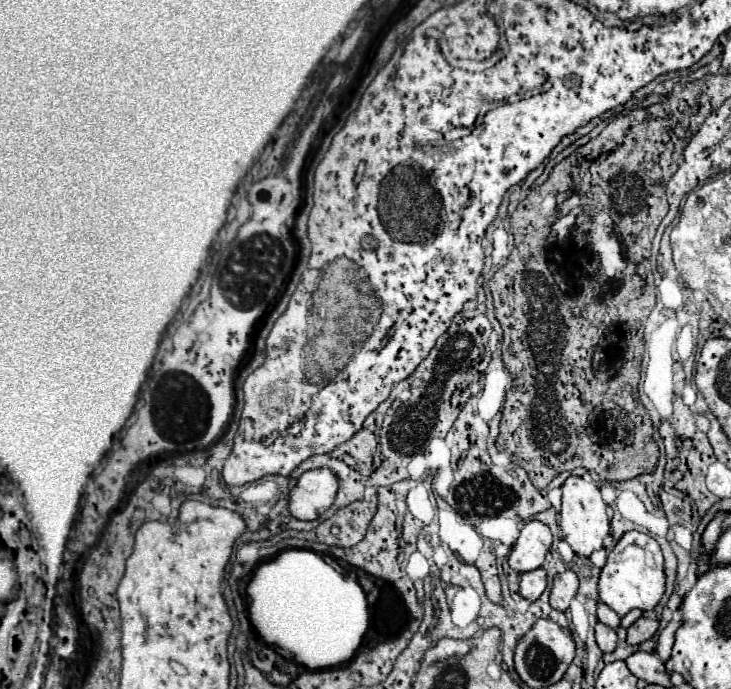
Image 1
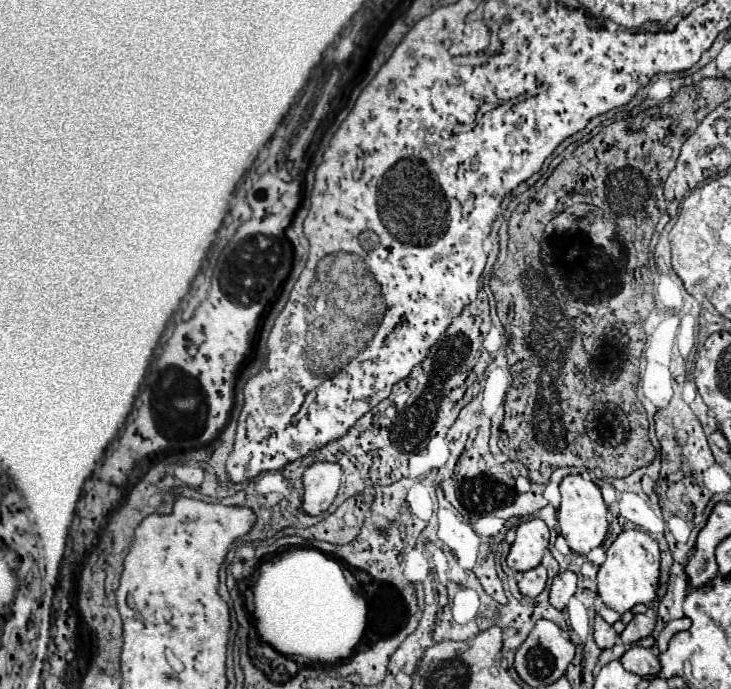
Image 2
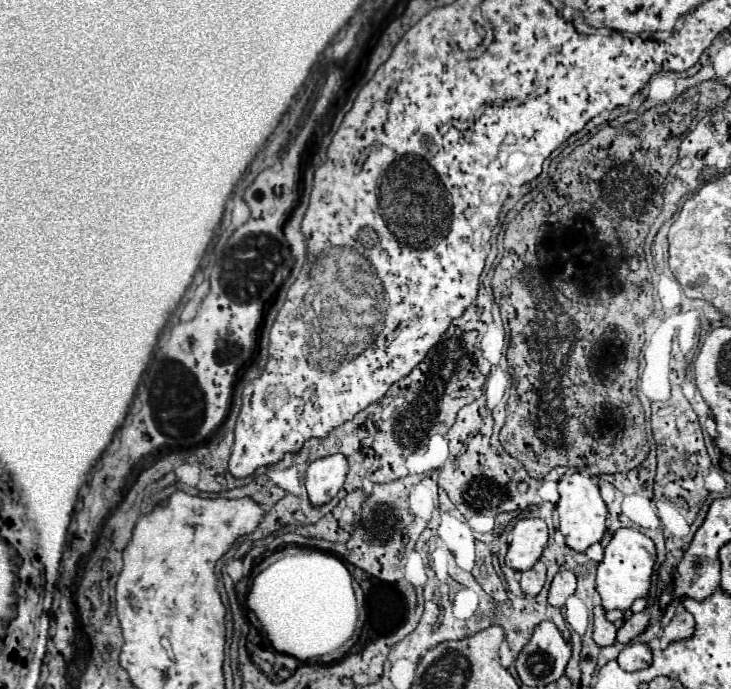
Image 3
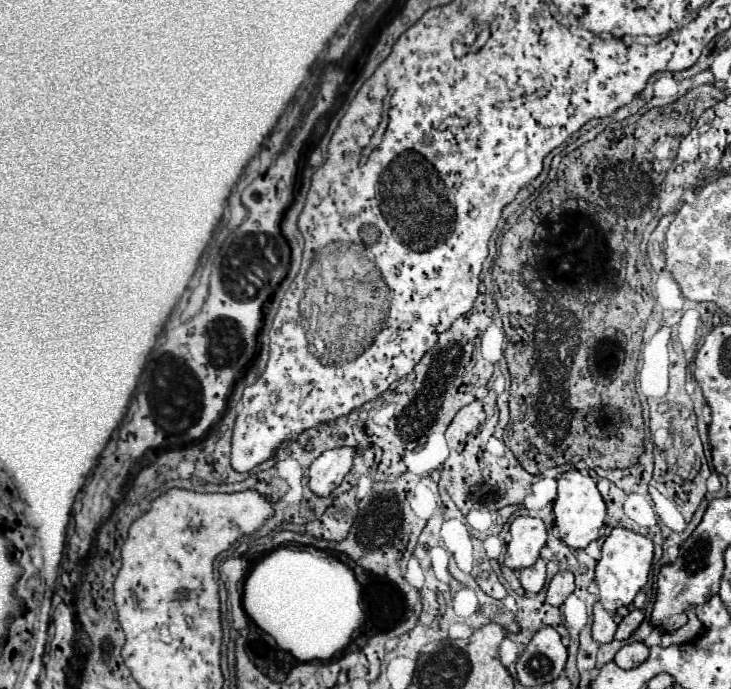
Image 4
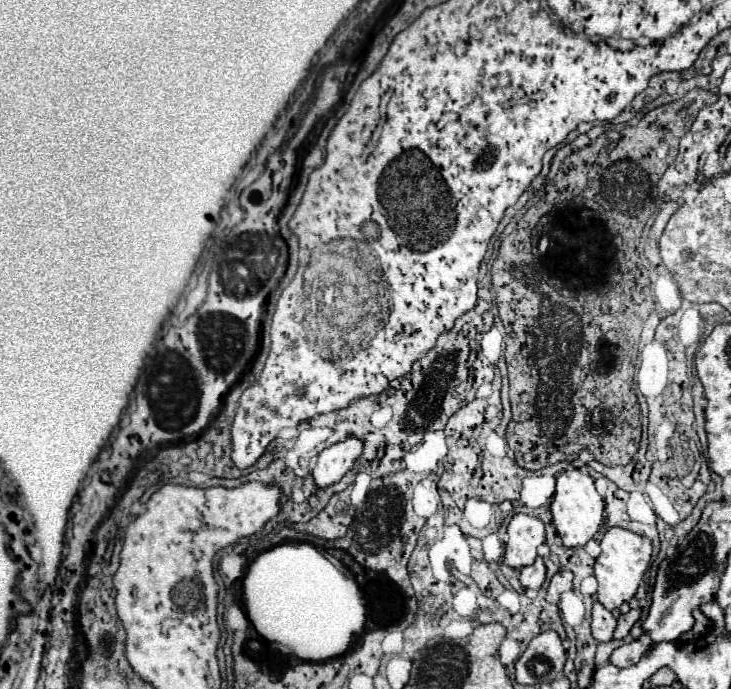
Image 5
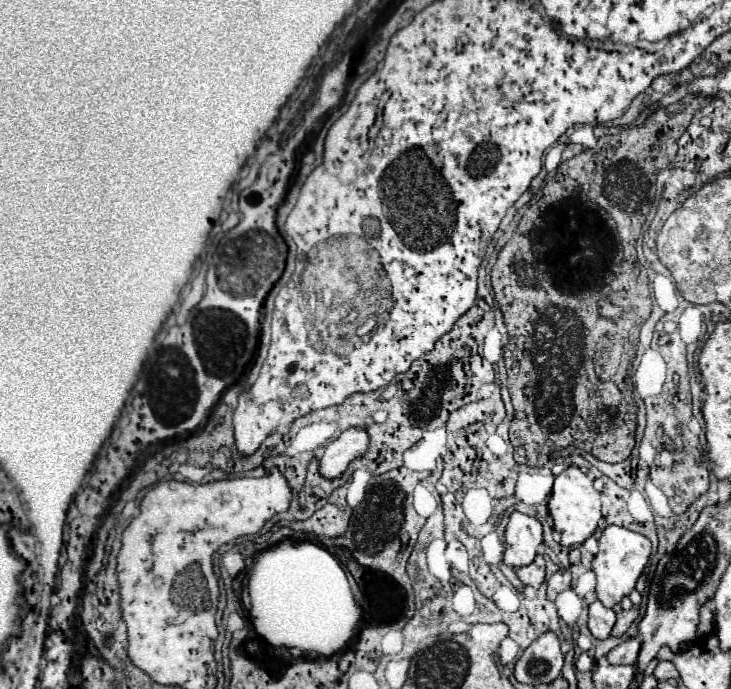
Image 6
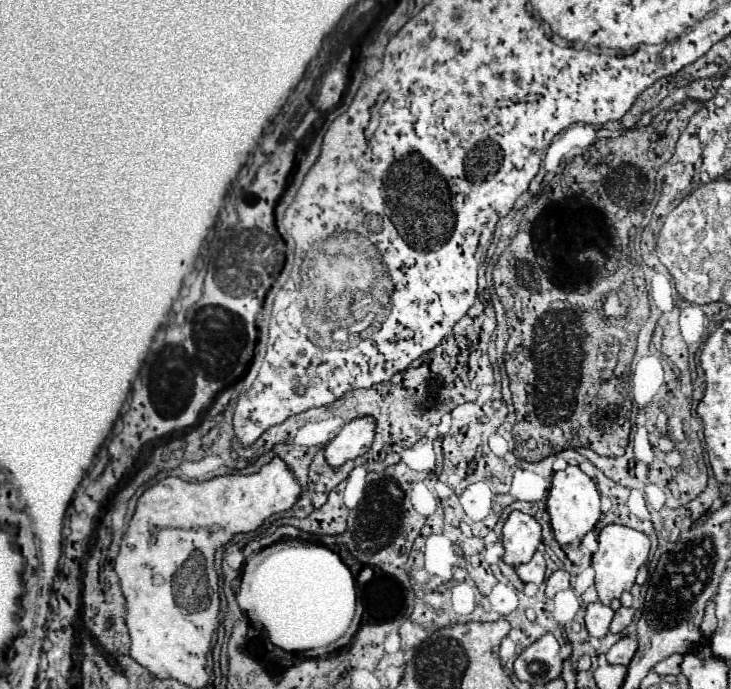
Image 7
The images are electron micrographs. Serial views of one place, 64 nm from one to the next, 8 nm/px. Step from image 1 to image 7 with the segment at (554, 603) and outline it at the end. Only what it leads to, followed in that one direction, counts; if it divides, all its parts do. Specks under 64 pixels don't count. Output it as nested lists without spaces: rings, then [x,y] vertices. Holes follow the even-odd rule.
[[[556,570],[554,574],[550,574],[550,578],[546,580],[546,596],[554,598],[556,592],[570,588],[570,574],[566,570]]]

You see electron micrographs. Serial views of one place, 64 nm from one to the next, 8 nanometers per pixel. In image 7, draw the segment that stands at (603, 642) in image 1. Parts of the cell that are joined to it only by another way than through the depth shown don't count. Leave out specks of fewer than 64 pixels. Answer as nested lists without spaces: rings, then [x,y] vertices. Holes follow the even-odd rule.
[[[592,602],[586,604],[586,616],[584,616],[584,624],[590,636],[596,638],[604,638],[608,632],[608,626],[614,618],[614,610],[610,606],[604,606],[602,602]]]

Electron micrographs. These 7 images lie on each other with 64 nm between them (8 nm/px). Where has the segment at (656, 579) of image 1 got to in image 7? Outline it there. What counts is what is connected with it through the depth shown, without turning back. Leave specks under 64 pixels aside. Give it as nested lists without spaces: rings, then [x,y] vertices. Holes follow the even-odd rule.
[[[608,524],[606,528],[602,528],[598,536],[598,550],[592,556],[592,568],[596,570],[594,578],[596,592],[602,604],[608,606],[610,600],[620,598],[624,590],[632,588],[638,568],[648,560],[648,552],[650,552],[650,540],[646,534],[620,524]]]

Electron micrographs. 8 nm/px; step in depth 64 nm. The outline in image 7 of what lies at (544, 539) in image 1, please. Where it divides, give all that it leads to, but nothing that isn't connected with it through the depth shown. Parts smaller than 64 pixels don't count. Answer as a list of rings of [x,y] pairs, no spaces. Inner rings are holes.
[[[514,510],[502,528],[502,544],[506,550],[502,560],[510,566],[524,564],[534,556],[540,542],[540,524],[530,514]]]

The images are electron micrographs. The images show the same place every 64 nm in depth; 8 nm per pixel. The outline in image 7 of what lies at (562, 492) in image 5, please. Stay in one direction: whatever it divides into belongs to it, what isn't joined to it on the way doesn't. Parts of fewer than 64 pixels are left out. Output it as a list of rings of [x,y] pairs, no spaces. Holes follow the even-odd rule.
[[[578,466],[554,472],[552,486],[546,498],[546,510],[550,514],[550,526],[558,544],[578,544],[586,532],[590,532],[600,520],[600,494],[592,478],[588,478]]]

